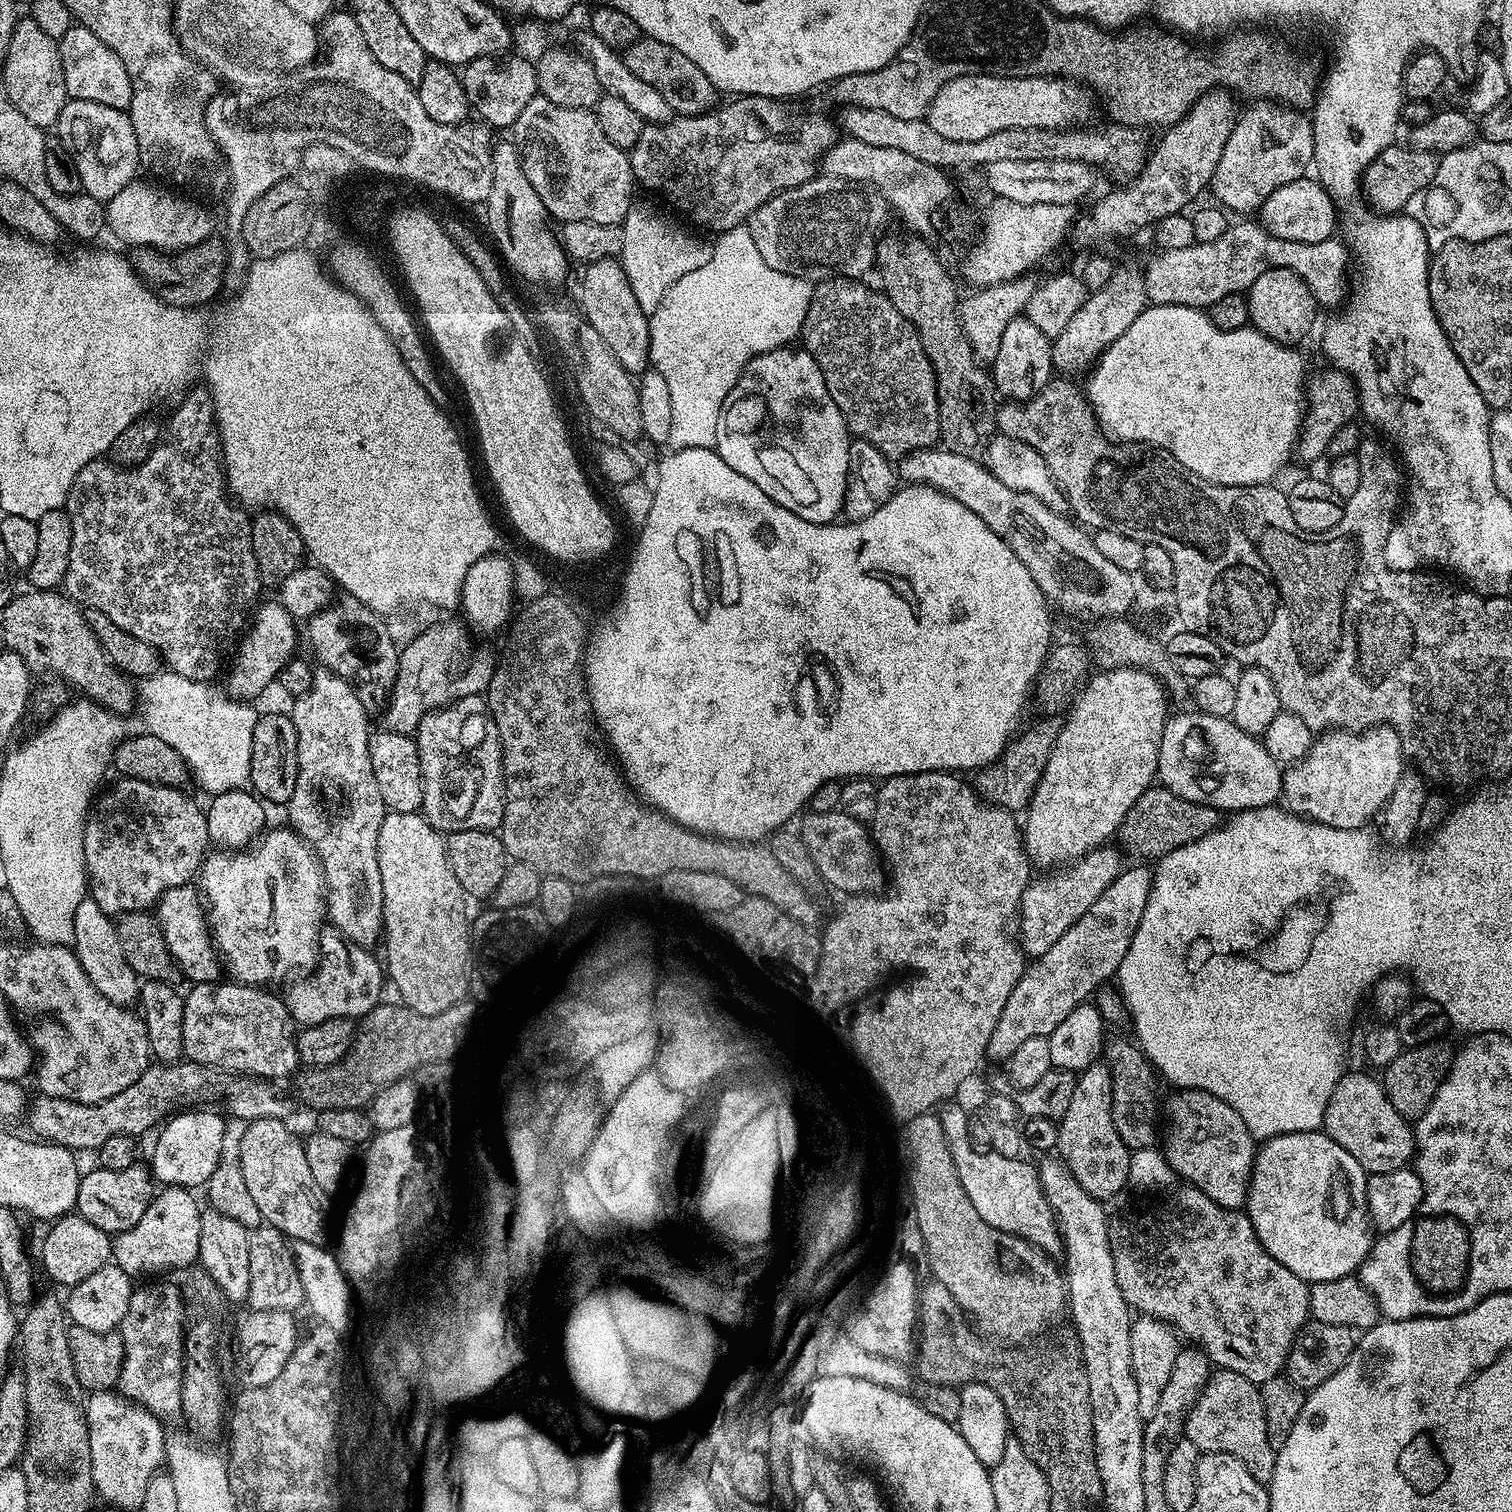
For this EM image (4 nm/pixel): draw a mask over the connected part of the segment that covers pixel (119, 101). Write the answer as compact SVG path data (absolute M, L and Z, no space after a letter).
M74 26L62 34L58 41L62 54L62 74L66 78L66 90L74 100L98 102L102 106L127 110L132 101L130 74L126 74L126 66L98 34L90 34L90 30Z

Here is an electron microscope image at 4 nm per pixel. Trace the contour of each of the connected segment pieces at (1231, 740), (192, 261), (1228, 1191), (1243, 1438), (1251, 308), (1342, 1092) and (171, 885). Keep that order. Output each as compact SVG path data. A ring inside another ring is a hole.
M1195 710L1169 715L1156 774L1159 783L1178 798L1205 804L1221 814L1271 808L1284 791L1282 765L1268 753L1263 739L1246 734L1227 716Z
M216 238L204 240L193 248L183 248L180 252L161 254L155 248L133 247L130 252L132 266L141 280L157 293L166 304L179 308L193 309L204 306L207 300L215 301L220 292L220 283L226 277L226 248Z
M1203 1088L1180 1090L1172 1100L1172 1125L1167 1125L1168 1141L1162 1144L1163 1151L1168 1157L1177 1177L1186 1181L1191 1187L1202 1190L1206 1198L1214 1198L1218 1206L1243 1209L1248 1203L1248 1184L1256 1166L1258 1141L1250 1134L1246 1122L1238 1114L1238 1110L1231 1108L1222 1098L1204 1091Z
M1223 1370L1211 1373L1211 1380L1205 1385L1196 1404L1188 1411L1183 1435L1194 1442L1202 1454L1232 1454L1256 1473L1260 1484L1267 1485L1271 1481L1276 1469L1277 1449L1270 1442L1264 1398L1261 1389L1242 1378L1242 1374Z
M1266 270L1258 277L1258 282L1251 284L1246 293L1248 318L1251 327L1257 328L1266 338L1279 344L1299 345L1299 340L1308 336L1312 323L1316 320L1318 305L1310 286L1290 270Z
M1345 1071L1343 1078L1334 1086L1334 1094L1330 1094L1330 1102L1324 1105L1323 1131L1327 1132L1330 1139L1338 1142L1346 1154L1354 1154L1354 1158L1364 1167L1365 1172L1389 1172L1405 1167L1416 1154L1416 1133L1409 1117L1398 1114L1384 1092L1384 1085L1379 1079L1367 1076L1364 1072Z
M120 778L117 779L117 781L117 784L110 785L104 793L101 791L99 795L95 797L88 818L84 821L84 837L82 838L82 846L84 847L84 871L88 874L90 899L98 902L98 906L102 906L104 913L113 918L120 917L123 912L143 912L151 909L166 890L174 890L178 886L189 883L189 881L197 875L205 855L210 848L208 818L205 809L201 807L201 805L199 808L199 806L184 793L185 789L183 787L170 784L152 784L149 780L133 780L131 778Z

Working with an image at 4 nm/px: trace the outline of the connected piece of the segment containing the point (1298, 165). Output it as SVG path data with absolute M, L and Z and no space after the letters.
M1276 102L1253 103L1245 114L1237 119L1230 138L1226 138L1226 150L1222 150L1222 158L1218 162L1218 170L1214 170L1214 178L1210 185L1210 192L1217 196L1219 207L1229 213L1255 213L1278 190L1278 186L1286 186L1286 182L1294 182L1309 171L1314 160L1316 143L1312 133L1311 119L1303 111Z

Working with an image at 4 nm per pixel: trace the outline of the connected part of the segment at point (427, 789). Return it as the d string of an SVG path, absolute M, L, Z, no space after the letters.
M466 696L434 712L427 712L416 728L414 739L422 770L422 814L429 824L437 830L499 829L504 813L504 755L498 738L498 726L490 719L485 705L477 697Z

